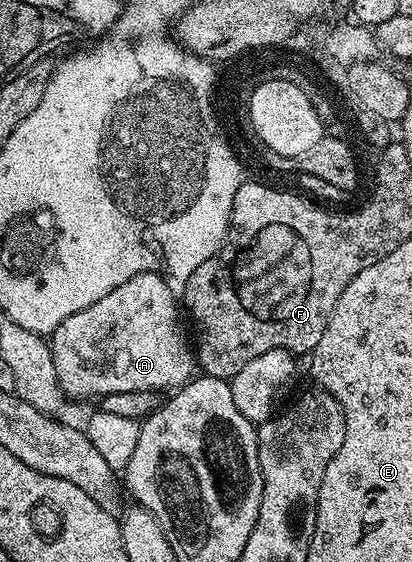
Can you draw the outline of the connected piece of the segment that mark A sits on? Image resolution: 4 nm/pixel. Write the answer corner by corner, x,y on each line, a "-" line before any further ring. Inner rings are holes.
138,274
125,280
121,288
113,288
109,296
101,296
97,304
89,304
89,308
73,312
69,320
61,320
61,324
49,336
49,345
53,352
53,368
57,370
59,387
68,399
99,400
104,394
138,390
170,391
182,386
192,377
195,354
192,345
191,348
189,346
179,316
180,307
177,305
176,291
174,294
170,285
172,286
172,283
164,275

